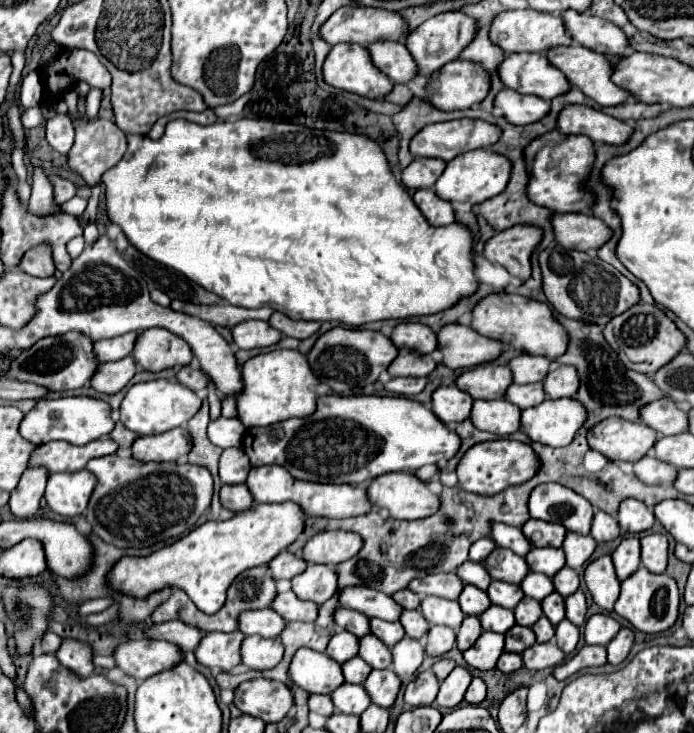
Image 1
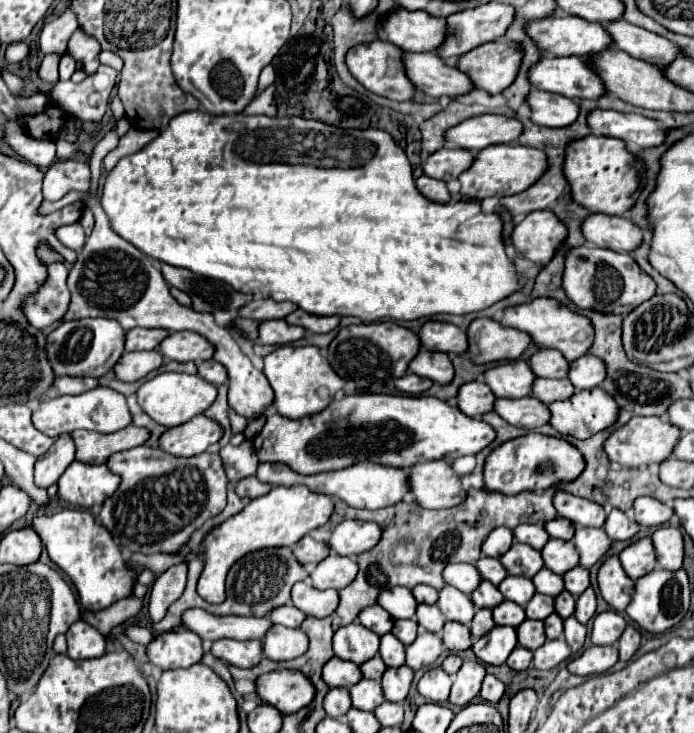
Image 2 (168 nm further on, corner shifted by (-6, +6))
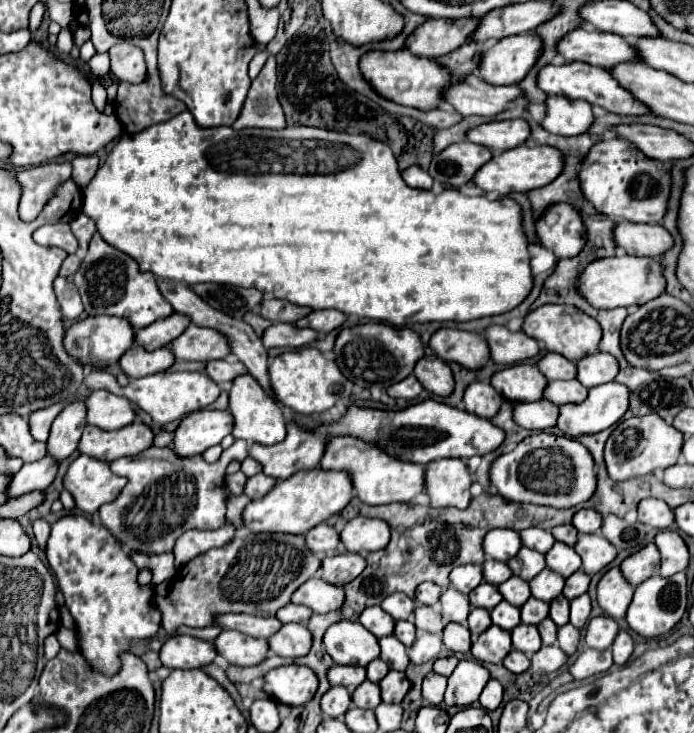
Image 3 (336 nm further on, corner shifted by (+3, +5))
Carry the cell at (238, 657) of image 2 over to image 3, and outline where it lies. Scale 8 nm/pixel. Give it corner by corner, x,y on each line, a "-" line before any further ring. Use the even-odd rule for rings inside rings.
224,629
214,639
214,645
222,657
226,657
232,665
238,665
238,667
258,665
268,655
266,639
254,639
254,637
248,637
244,633
232,631
232,629

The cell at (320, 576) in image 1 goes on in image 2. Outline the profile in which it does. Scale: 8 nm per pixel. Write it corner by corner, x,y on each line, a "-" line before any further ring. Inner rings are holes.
329,554
309,574
309,584
317,590
327,590
327,588
343,590
355,580
355,576
357,576
357,562
353,558

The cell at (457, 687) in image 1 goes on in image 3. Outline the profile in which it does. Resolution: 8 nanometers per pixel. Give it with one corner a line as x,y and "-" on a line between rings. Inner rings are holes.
476,659
460,661
454,673
448,677
448,689
444,695
444,703
448,707
450,705
458,705
458,707
472,705
474,701
478,701
488,681
490,681
490,673
480,661

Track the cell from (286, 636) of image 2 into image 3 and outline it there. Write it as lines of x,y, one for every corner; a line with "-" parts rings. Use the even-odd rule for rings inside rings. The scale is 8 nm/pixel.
288,623
270,639
270,651
280,657
302,657
312,647
312,633
306,625

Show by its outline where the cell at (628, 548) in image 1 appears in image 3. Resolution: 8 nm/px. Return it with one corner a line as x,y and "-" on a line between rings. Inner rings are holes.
654,543
642,547
640,551
632,553
628,559
622,561
622,573
626,577
626,581
632,587
638,587
640,583
644,583
644,579
650,579
652,575
658,573
660,569
660,551

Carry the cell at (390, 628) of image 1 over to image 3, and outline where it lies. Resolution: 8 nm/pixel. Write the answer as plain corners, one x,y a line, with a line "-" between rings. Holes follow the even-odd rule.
396,621
394,637
400,639
406,647
412,647
412,643
414,643
414,633
416,633
416,627
414,627
412,621

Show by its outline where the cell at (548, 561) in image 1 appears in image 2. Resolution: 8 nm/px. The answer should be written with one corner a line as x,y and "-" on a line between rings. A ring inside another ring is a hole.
549,540
541,550
541,556
545,566
555,574
565,574
567,570
579,564
579,554
573,542
565,542
565,540

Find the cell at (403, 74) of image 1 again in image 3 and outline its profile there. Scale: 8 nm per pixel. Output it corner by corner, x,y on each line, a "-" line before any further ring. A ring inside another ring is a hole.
478,73
468,75
462,83
452,83
444,93
444,99
464,117
468,115
482,115
482,117
496,117
498,113
506,111
506,107
524,97
524,91
518,85
496,87
480,79

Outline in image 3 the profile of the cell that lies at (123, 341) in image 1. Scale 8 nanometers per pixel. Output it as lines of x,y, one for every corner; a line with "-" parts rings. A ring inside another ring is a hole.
174,313
166,319
154,321
152,325
148,325
144,329
138,329
134,343
148,349
148,351
154,351
154,349
170,345
178,335
184,333
184,329
188,325
190,325
190,319
186,315

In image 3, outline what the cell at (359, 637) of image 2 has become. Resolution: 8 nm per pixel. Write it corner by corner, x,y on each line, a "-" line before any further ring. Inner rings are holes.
338,621
324,633
324,649
338,665
366,667
380,657
378,639
358,621

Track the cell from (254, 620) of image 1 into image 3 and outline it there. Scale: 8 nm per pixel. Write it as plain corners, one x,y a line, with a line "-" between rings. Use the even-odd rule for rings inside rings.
288,603
286,607
282,607
276,617
282,621
282,623
290,623
290,621
296,621
296,623
302,623
306,625
308,619
312,617
312,609
304,607
304,605
294,605
294,603

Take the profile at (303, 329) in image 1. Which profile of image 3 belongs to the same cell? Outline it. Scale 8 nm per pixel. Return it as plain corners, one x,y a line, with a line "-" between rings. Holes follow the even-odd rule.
324,309
324,311
312,311
308,317
300,319
296,325
298,327
310,327
318,333
330,333
338,327
342,327
342,323
346,321
348,317
340,311
332,311
332,309

